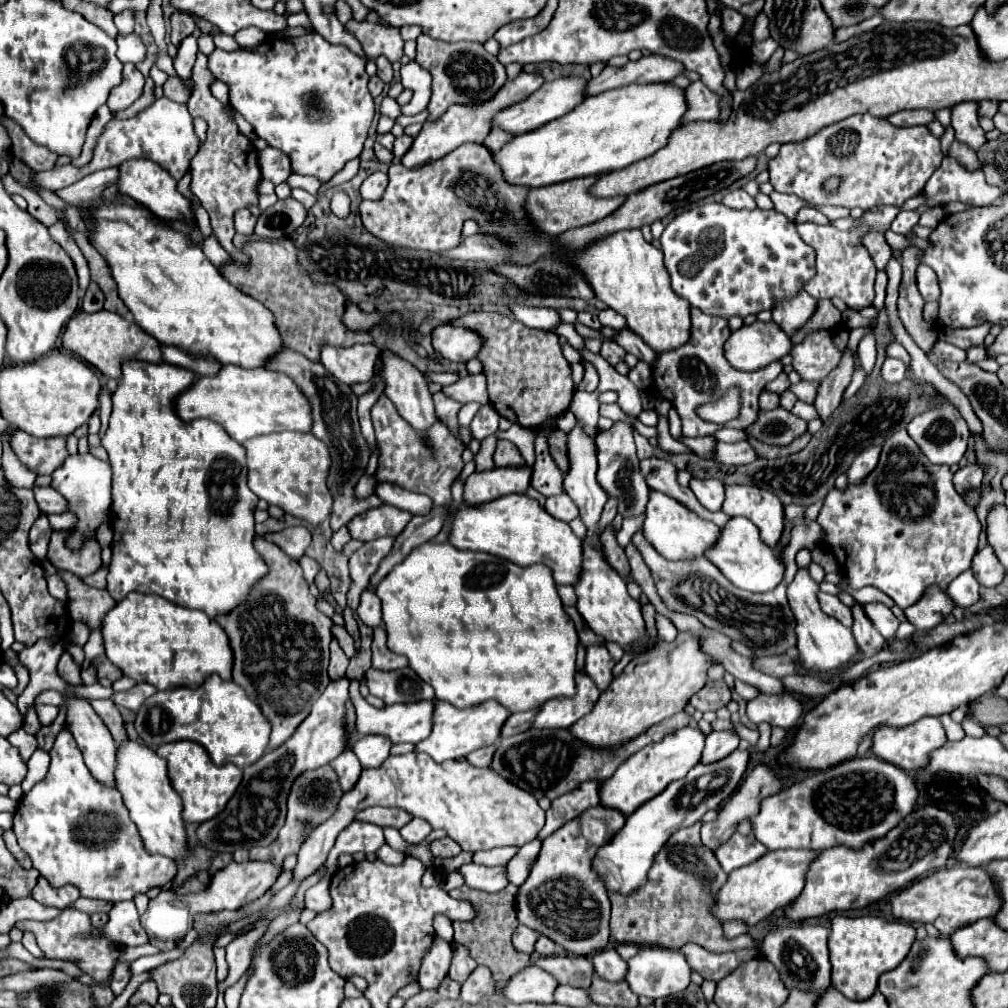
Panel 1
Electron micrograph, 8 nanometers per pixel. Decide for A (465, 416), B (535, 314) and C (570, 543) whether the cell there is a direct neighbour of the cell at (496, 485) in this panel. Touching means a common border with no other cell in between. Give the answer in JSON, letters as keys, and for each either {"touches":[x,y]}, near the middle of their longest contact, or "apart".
{"A":"apart","B":"apart","C":{"touches":[494,500]}}

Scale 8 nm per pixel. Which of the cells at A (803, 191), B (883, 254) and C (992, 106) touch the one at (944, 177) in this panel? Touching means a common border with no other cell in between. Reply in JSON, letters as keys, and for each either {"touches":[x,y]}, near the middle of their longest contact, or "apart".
{"A":{"touches":[932,174]},"B":"apart","C":"apart"}

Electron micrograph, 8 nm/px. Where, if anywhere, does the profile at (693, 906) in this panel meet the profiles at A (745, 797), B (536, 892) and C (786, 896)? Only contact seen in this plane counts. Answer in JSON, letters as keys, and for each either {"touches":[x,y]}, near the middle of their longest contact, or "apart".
{"A":{"touches":[702,840]},"B":{"touches":[609,917]},"C":{"touches":[713,901]}}

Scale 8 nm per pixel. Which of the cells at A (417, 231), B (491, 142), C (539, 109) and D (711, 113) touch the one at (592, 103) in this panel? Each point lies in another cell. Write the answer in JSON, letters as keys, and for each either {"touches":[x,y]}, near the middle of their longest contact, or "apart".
{"A":{"touches":[503,177]},"B":{"touches":[503,145]},"C":{"touches":[550,120]},"D":{"touches":[685,106]}}

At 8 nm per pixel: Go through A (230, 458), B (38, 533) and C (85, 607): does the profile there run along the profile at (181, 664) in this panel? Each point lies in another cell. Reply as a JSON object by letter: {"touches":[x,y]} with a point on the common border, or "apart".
{"A":{"touches":[170,601]},"B":"apart","C":{"touches":[106,613]}}

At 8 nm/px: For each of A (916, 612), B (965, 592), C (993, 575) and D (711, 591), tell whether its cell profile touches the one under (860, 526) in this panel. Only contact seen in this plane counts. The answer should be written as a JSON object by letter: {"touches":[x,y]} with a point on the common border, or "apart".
{"A":{"touches":[924,592]},"B":{"touches":[958,576]},"C":{"touches":[972,558]},"D":{"touches":[822,529]}}

